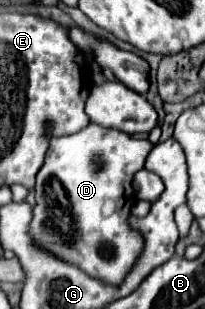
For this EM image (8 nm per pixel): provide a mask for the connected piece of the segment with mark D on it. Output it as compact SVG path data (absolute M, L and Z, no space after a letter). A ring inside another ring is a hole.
M90 123L86 129L74 135L52 137L50 151L46 153L44 165L36 175L36 205L32 209L30 221L32 243L38 249L54 253L66 263L78 265L86 275L98 281L104 281L114 287L122 285L126 273L130 273L132 265L136 265L136 257L140 257L144 249L142 235L138 235L138 229L128 225L128 217L132 215L132 205L136 201L136 197L130 197L128 193L134 193L132 177L144 167L144 161L150 151L152 145L148 139L136 139L118 129L106 129L96 123Z

